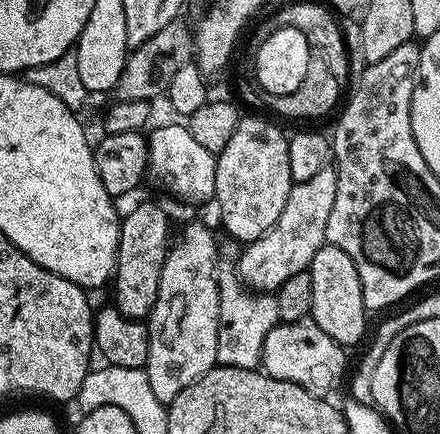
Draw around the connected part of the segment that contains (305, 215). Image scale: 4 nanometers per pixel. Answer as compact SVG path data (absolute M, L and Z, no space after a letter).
M334 166L322 167L309 181L295 183L289 193L289 201L285 201L285 209L281 209L281 217L259 239L246 244L238 252L237 270L239 279L246 287L260 293L274 293L278 291L293 273L301 273L310 268L317 249L321 249L327 243L327 226L329 225L329 213L333 210L333 201L337 197L337 173Z

